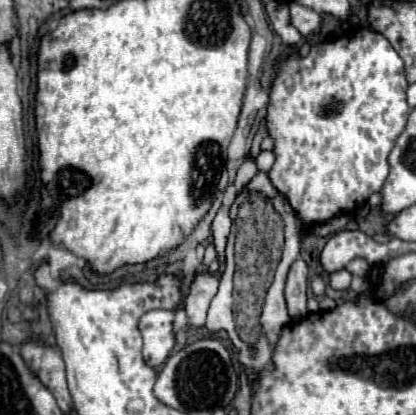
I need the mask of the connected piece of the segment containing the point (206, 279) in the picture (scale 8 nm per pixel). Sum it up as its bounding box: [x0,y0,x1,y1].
[186,273,218,329]

